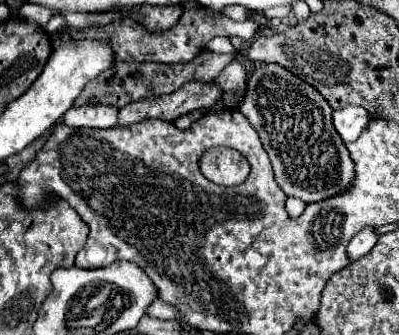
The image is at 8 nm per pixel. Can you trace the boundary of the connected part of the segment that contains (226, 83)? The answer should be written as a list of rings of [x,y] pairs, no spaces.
[[[230,62],[222,72],[220,72],[220,78],[214,80],[214,84],[220,84],[220,88],[224,92],[238,92],[238,94],[244,94],[246,90],[246,70],[240,62]]]

